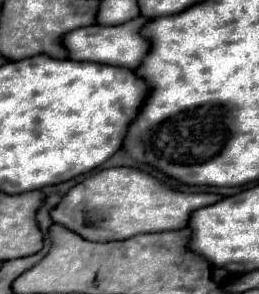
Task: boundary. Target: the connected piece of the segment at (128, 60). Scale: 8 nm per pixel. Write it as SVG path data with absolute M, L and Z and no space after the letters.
M137 18L133 22L125 22L121 26L85 26L71 30L61 38L65 44L65 50L69 52L71 60L83 60L83 62L101 62L109 66L123 66L123 68L137 68L141 64L141 58L145 58L145 50L149 50L149 44L145 38L141 38L139 30L145 24L145 18Z

